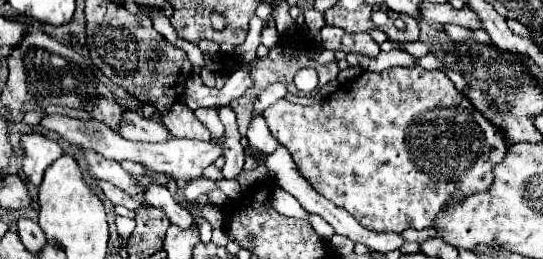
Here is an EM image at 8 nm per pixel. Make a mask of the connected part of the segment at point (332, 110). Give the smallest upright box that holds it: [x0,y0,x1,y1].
[265,66,511,234]

